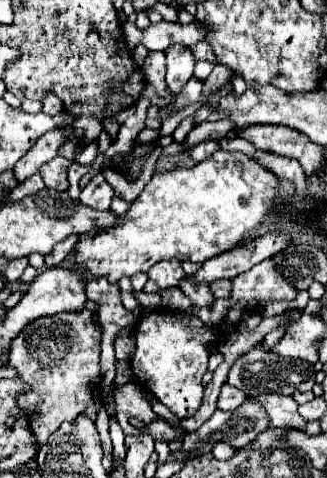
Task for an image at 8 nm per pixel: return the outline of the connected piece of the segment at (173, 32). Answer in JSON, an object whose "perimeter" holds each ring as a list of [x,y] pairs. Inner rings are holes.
{"perimeter":[[[162,20],[160,24],[150,24],[148,28],[140,30],[136,28],[136,24],[126,22],[126,26],[122,26],[126,42],[132,46],[146,46],[148,52],[164,52],[170,44],[184,44],[184,46],[192,46],[194,42],[200,42],[206,38],[206,26],[202,26],[200,22],[196,24],[172,24]]]}

